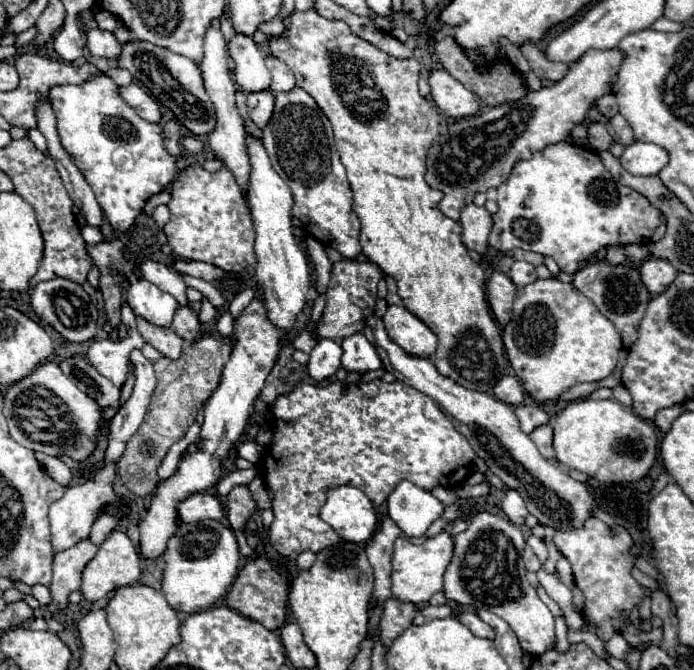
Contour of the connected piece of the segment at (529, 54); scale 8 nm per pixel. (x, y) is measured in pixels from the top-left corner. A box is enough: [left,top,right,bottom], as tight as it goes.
[520,43,568,81]

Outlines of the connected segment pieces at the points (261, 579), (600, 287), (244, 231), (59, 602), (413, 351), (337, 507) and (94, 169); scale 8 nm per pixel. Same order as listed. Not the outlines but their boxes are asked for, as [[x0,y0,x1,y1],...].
[[226,555,290,631],[572,261,650,349],[164,163,256,273],[48,539,98,613],[382,305,436,359],[320,485,378,543],[50,75,178,231]]

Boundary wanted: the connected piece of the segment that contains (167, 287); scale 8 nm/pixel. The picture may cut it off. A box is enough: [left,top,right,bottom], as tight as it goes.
[140,261,188,307]

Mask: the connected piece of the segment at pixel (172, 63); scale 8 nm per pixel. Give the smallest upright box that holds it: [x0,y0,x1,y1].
[118,39,216,137]

